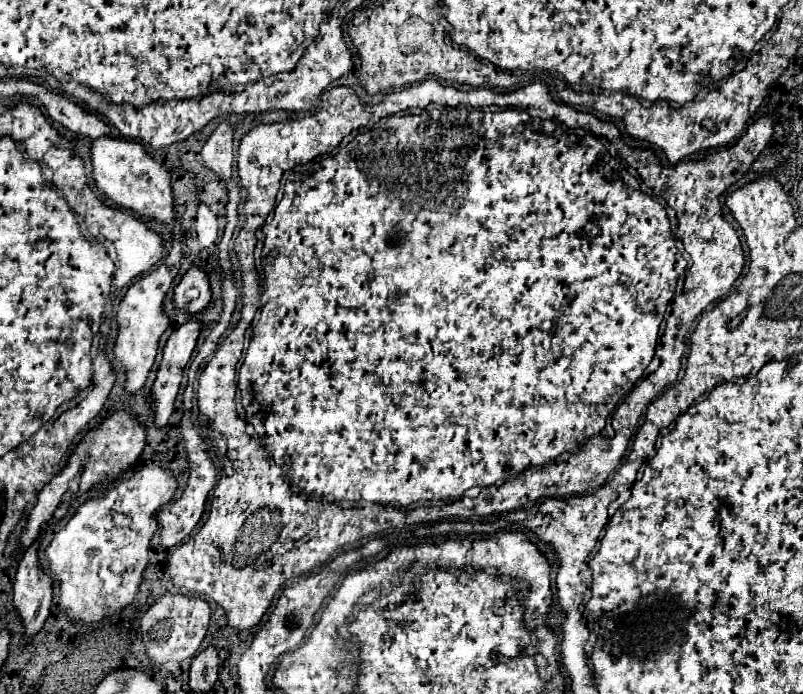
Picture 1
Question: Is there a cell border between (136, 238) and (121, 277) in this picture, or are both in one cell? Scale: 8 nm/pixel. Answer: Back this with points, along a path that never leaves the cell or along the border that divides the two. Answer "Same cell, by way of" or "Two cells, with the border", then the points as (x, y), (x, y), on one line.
Same cell, by way of (133, 258)

